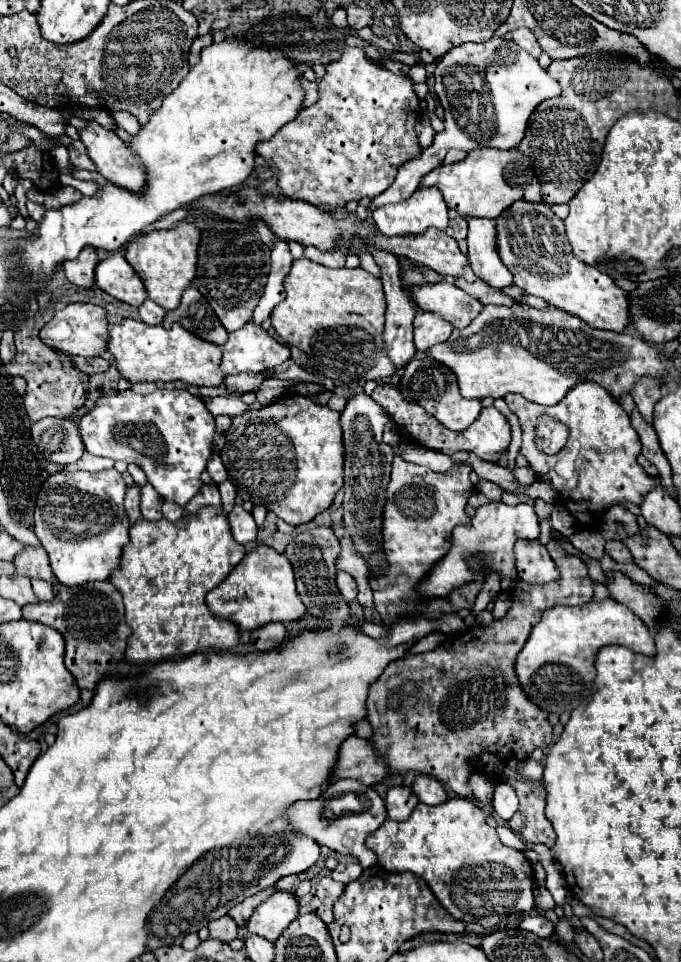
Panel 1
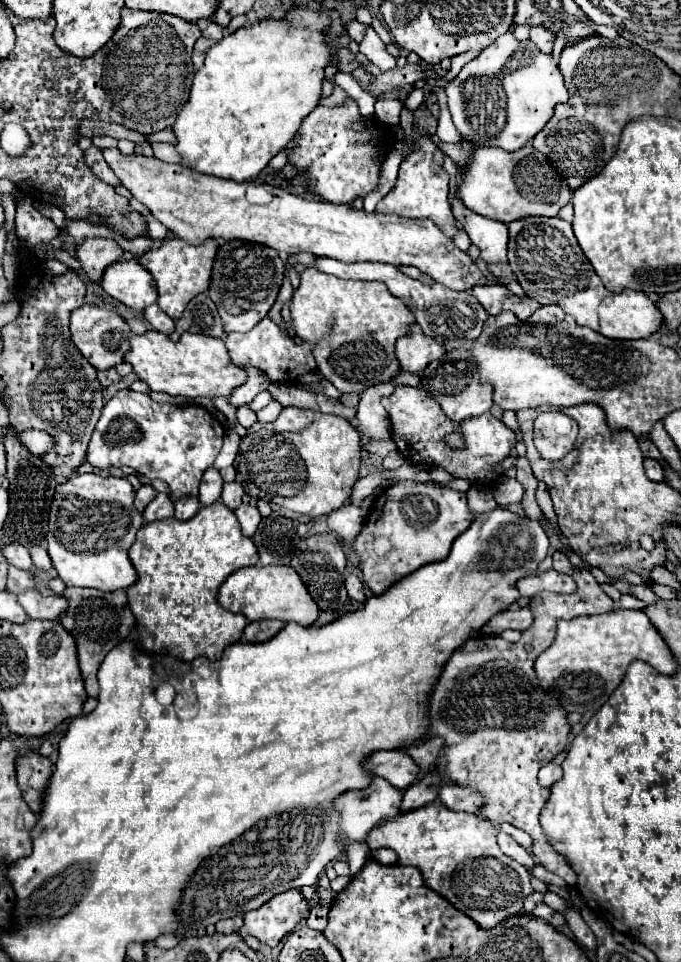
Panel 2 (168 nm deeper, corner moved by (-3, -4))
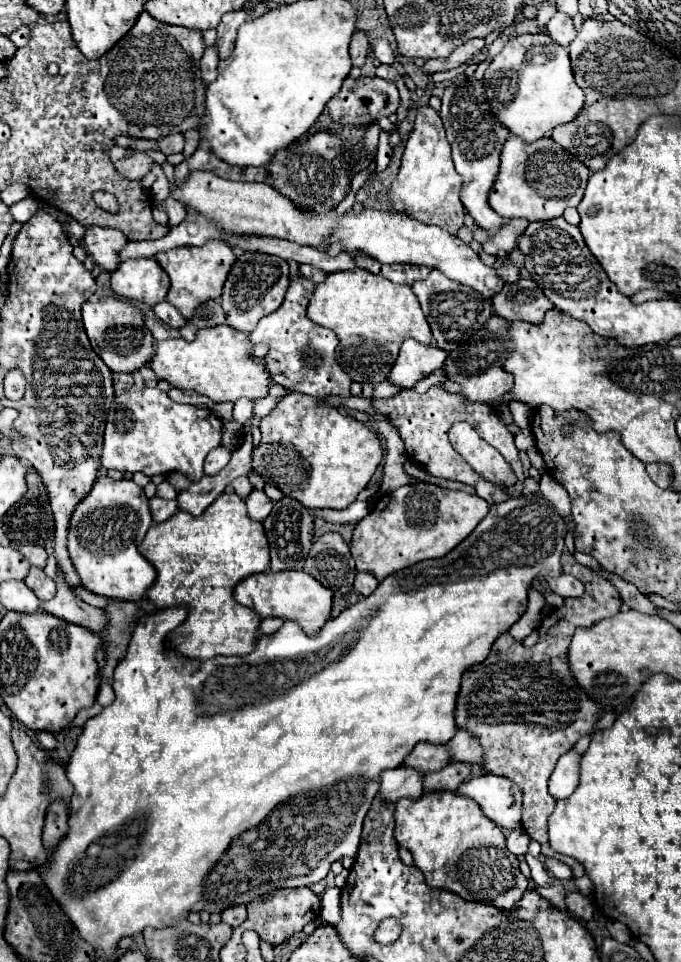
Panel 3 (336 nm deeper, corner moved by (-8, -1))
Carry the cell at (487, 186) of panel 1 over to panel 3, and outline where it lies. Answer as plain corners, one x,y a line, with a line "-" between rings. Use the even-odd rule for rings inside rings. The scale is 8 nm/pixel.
508,136
500,154
500,170
488,194
490,208
502,218
526,218
528,222
552,220
562,216
568,206
578,206
590,172
580,160
564,152
552,138
540,138
524,144
516,136

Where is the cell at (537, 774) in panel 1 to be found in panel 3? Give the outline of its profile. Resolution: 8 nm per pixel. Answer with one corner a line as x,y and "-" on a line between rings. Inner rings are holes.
574,750
566,752
558,760
558,764
556,764
556,768
554,768
554,772
552,772
550,780
548,780
548,790
550,790
550,794
554,798
558,798
558,800
568,798
576,790
578,762
580,762
580,754
576,754

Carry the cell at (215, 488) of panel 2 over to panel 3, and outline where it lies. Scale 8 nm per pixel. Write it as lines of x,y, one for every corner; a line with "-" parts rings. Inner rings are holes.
220,446
220,448
214,448
208,456
206,456
206,462
204,462
204,472
208,476
214,476
218,474
226,464
230,462
230,450

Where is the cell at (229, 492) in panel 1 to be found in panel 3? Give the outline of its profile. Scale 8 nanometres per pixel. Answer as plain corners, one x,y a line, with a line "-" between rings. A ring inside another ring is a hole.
240,476
240,478
236,478
226,490
238,494
238,496
244,500
244,498
252,492
252,486
250,486
250,482
248,482
248,476

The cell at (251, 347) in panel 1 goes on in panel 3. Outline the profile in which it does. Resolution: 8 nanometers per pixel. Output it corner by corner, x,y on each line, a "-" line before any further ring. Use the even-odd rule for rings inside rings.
298,274
298,278
290,282
290,288
286,292
282,306
276,312
264,316
248,338
252,344
268,346
266,370
270,372
272,380
284,386
288,392
302,392
314,398
350,396
352,380
334,360
334,350
338,344
336,334
328,328
314,324
304,312
312,296
312,288
314,288
314,282

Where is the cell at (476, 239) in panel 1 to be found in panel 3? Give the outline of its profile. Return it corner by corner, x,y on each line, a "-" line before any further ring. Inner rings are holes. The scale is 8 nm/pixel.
464,76
460,84
446,88
442,96
440,118
444,122
446,136
452,146
456,172
462,176
460,200
466,212
474,218
476,226
480,226
482,230
488,232
500,230
504,226
504,220
488,206
488,188
492,188
492,180
496,178
500,148
508,138
508,132
504,132
504,126
496,122
494,116
490,114
482,82
468,82
468,78

